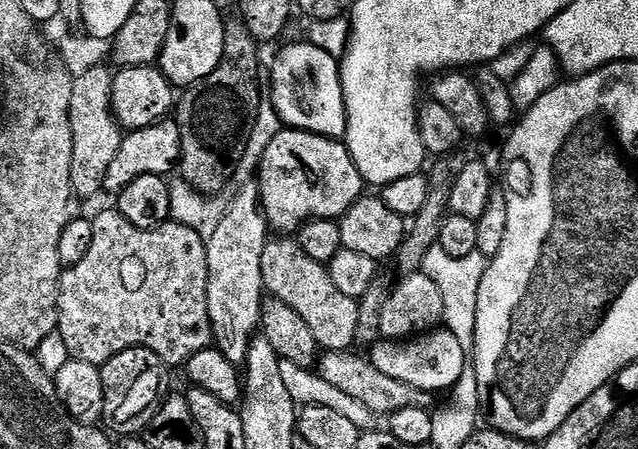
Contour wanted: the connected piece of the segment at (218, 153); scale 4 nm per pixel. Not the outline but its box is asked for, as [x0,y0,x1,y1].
[176,20,264,194]

